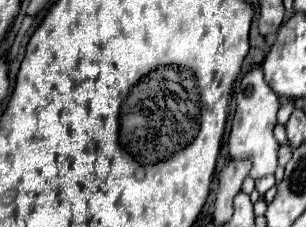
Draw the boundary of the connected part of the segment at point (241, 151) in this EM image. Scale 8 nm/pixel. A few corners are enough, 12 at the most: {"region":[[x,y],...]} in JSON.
{"region":[[262,68],[236,94],[230,158],[252,160],[254,180],[274,174],[278,96]]}

